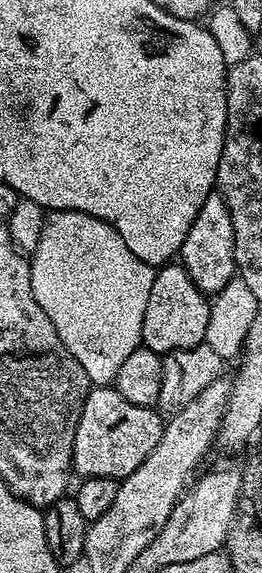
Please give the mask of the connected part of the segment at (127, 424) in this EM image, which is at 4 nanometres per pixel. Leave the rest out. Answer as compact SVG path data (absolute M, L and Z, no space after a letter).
M96 387L91 390L82 407L74 435L72 468L81 478L129 477L158 447L166 421L155 408L130 403L114 387Z

